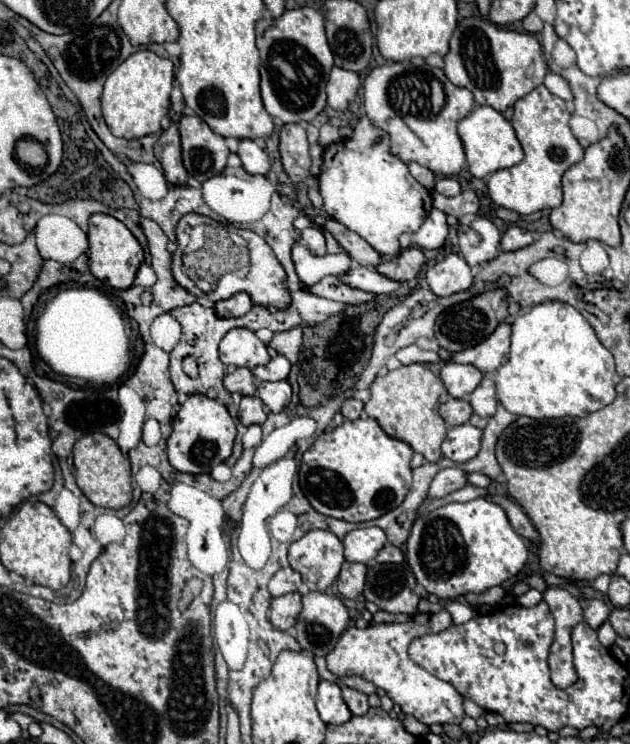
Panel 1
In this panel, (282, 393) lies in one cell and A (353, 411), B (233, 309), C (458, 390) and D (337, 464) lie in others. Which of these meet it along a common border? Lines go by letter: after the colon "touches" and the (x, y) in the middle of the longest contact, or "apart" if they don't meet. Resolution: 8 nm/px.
A: apart
B: apart
C: apart
D: apart

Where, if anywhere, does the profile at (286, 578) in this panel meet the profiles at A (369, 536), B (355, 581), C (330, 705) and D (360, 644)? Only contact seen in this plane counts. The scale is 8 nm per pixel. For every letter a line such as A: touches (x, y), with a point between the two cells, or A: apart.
A: apart
B: apart
C: apart
D: apart

